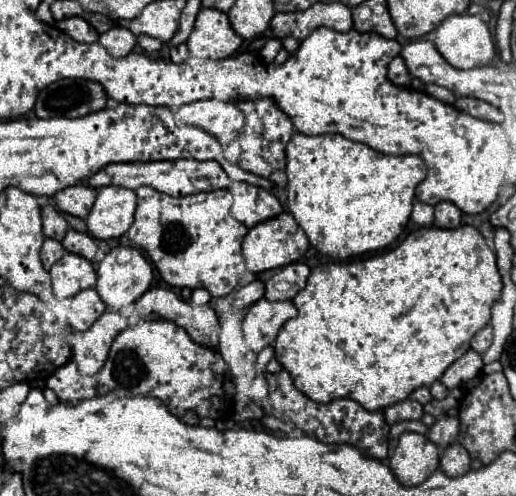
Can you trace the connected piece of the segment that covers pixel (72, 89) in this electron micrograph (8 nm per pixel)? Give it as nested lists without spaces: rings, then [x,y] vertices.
[[[58,80],[38,94],[34,114],[38,118],[78,118],[102,110],[106,106],[106,100],[106,92],[98,82]]]

